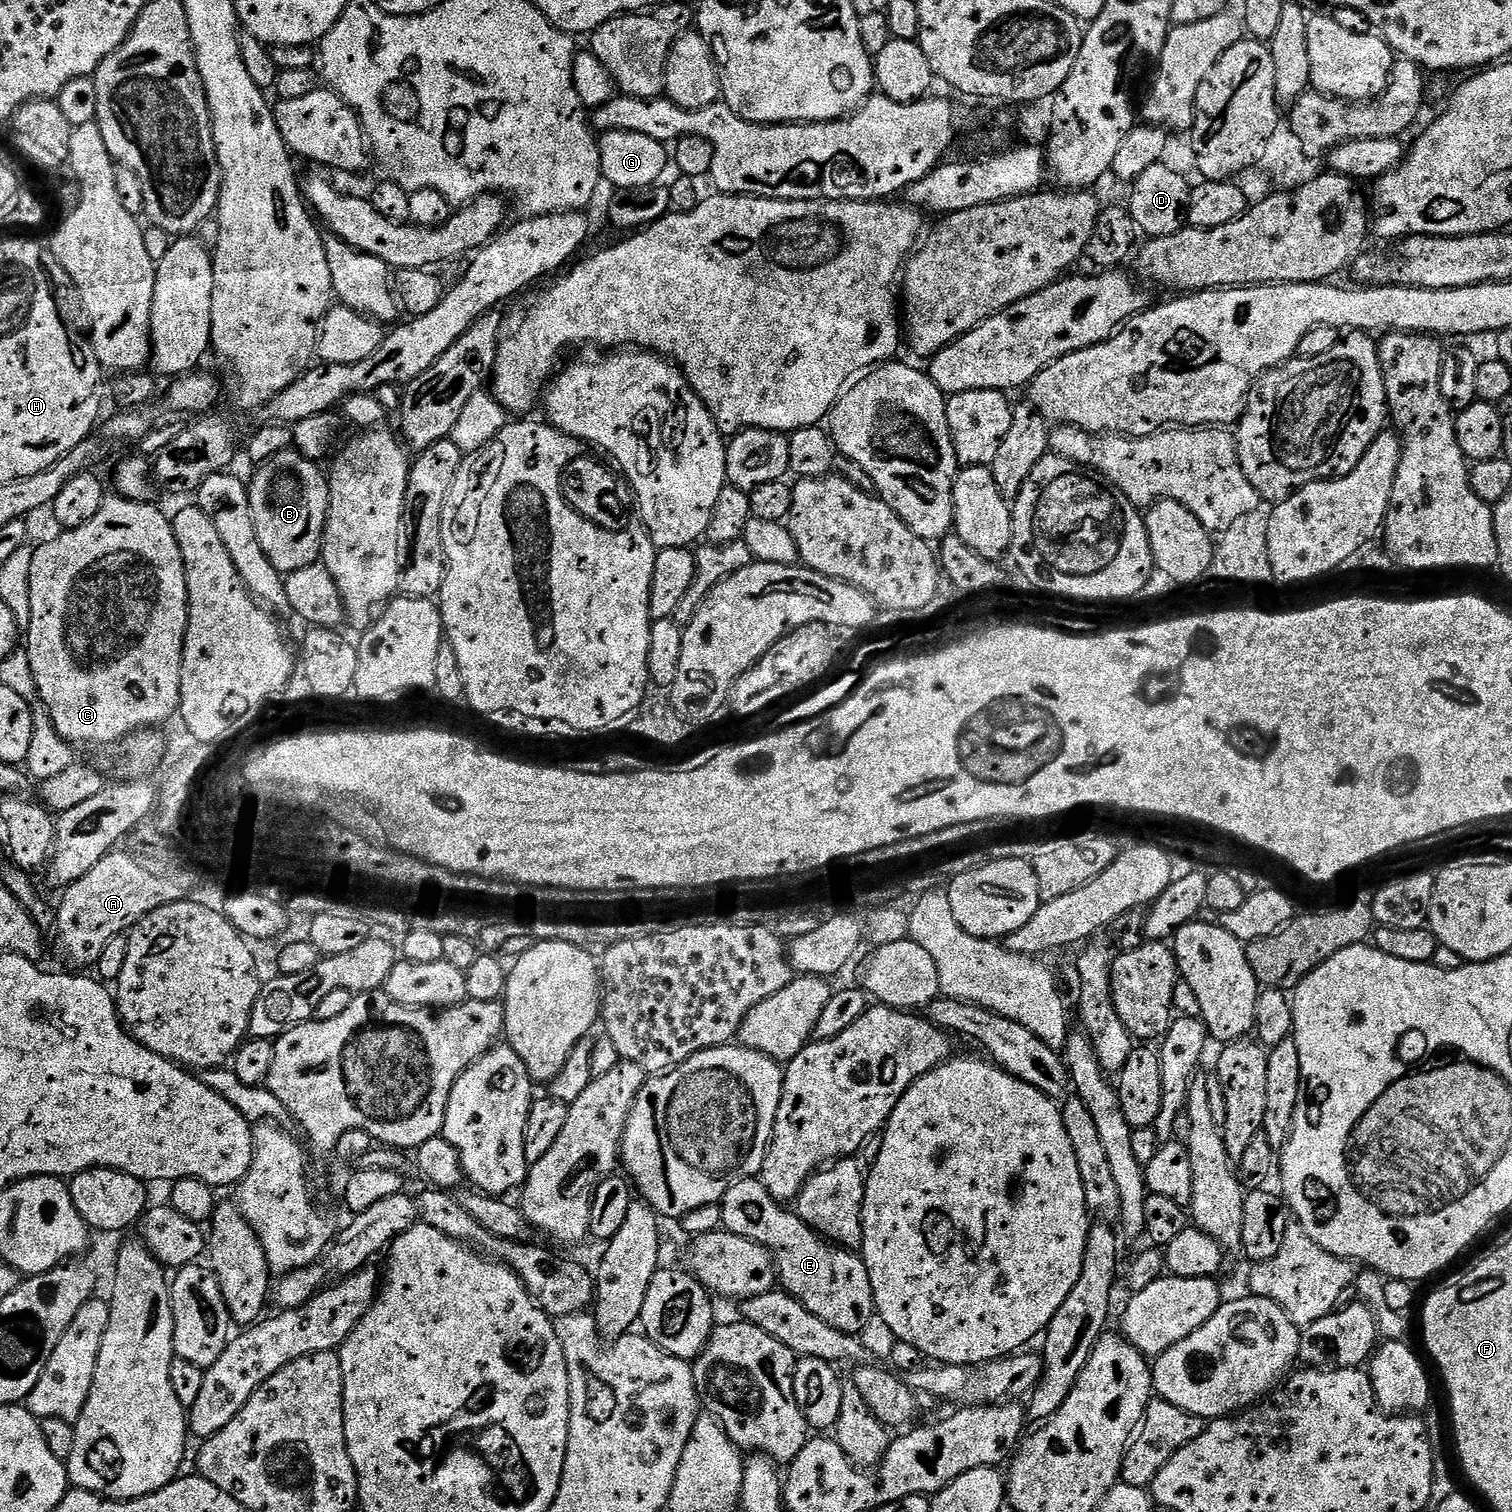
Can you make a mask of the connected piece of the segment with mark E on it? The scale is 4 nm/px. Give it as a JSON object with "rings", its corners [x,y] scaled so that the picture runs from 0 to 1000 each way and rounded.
{"rings":[[[502,779],[491,780],[483,784],[483,787],[479,790],[478,798],[478,812],[481,814],[491,819],[496,819],[496,821],[501,821],[511,827],[511,831],[513,833],[515,849],[518,854],[525,858],[536,869],[540,870],[552,880],[564,882],[573,880],[573,874],[578,872],[579,859],[575,851],[575,843],[571,833],[565,827],[555,825],[540,816],[533,808],[530,808],[530,806],[527,804],[523,798],[513,794]]]}

